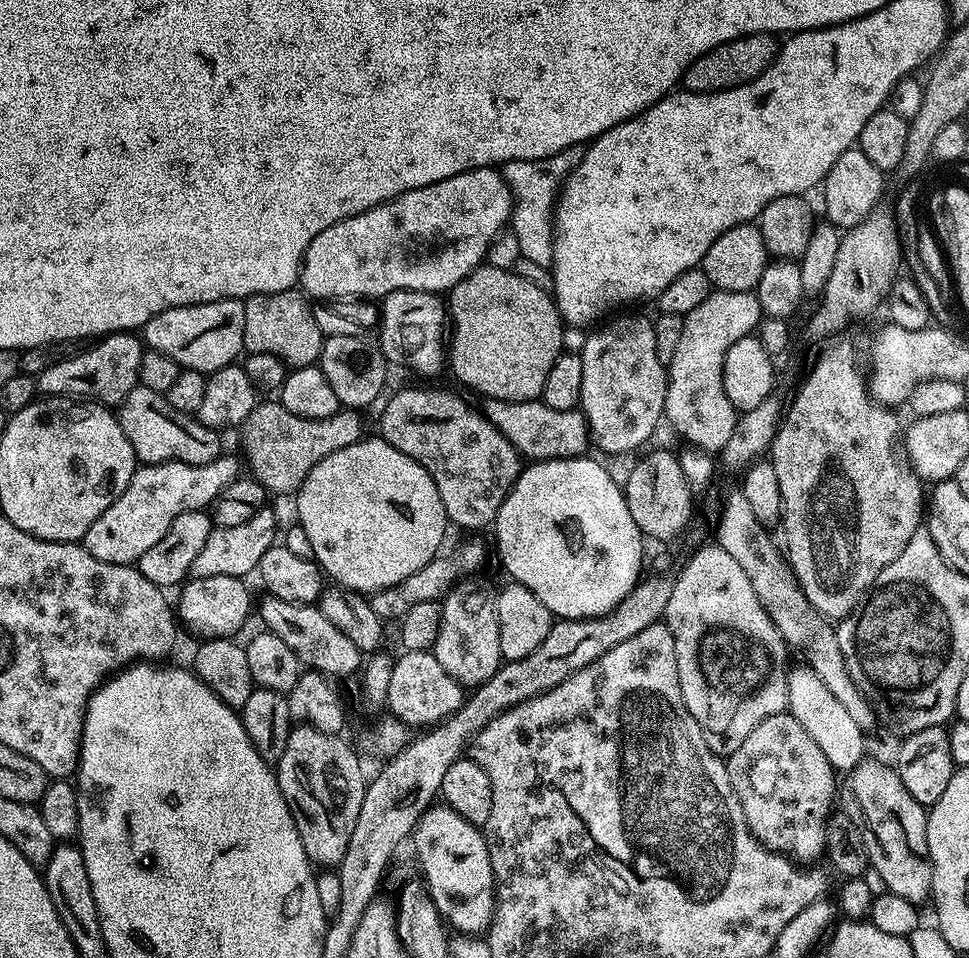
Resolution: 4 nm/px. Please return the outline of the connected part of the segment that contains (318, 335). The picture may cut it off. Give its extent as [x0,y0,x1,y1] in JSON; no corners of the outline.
[244,290,326,369]

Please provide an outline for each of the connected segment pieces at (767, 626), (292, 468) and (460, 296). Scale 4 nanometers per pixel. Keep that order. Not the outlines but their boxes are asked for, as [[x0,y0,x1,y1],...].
[[663,542,790,758],[238,402,365,493],[446,268,566,403]]

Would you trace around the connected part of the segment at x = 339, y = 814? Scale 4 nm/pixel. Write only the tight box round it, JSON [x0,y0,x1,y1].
[274,727,366,870]

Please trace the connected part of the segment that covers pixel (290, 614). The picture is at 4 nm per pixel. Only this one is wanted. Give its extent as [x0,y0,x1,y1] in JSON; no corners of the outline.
[258,594,362,678]

